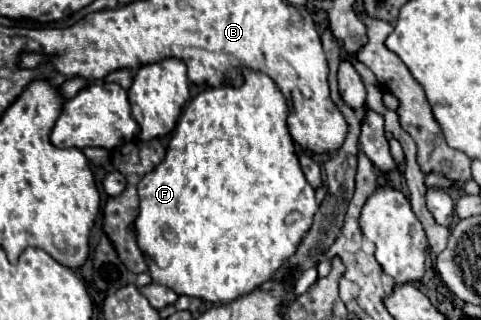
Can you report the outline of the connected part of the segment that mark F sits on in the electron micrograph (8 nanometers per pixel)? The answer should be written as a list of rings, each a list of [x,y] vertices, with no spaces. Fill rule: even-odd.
[[[241,68],[241,74],[243,74],[243,84],[239,88],[231,86],[231,84],[225,84],[219,88],[209,88],[209,90],[203,90],[199,96],[195,96],[185,106],[185,110],[173,130],[173,138],[169,142],[165,160],[153,172],[143,176],[143,180],[139,182],[139,196],[143,196],[143,198],[139,204],[139,216],[135,220],[137,244],[145,254],[153,282],[163,284],[177,294],[195,296],[195,298],[201,298],[201,300],[207,300],[213,304],[233,302],[235,298],[245,296],[245,294],[253,292],[255,288],[259,288],[263,282],[271,280],[277,274],[277,270],[295,254],[299,242],[309,232],[309,228],[313,224],[313,216],[319,208],[315,202],[315,190],[309,186],[309,182],[303,176],[303,170],[299,166],[299,156],[295,152],[295,144],[293,144],[289,128],[287,128],[289,104],[287,104],[285,96],[281,94],[279,86],[267,74],[245,70],[245,68]]]

